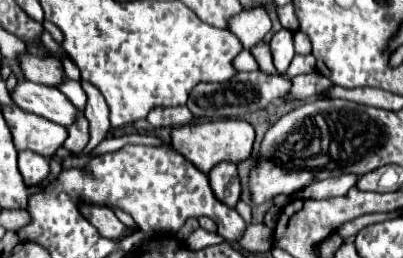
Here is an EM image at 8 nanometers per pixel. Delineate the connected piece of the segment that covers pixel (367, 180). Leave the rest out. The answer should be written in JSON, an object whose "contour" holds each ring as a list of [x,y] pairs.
{"contour":[[[382,166],[382,168],[378,168],[378,170],[372,170],[370,174],[364,174],[364,176],[360,176],[358,178],[358,182],[356,182],[356,186],[360,188],[360,190],[370,190],[370,192],[378,192],[380,188],[378,188],[378,180],[380,180],[380,176],[386,172],[386,166]]]}

